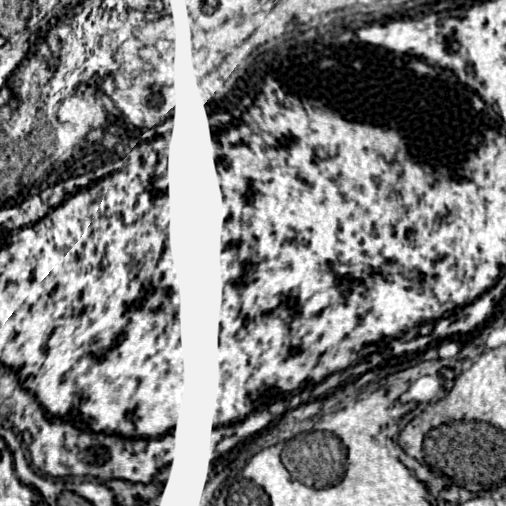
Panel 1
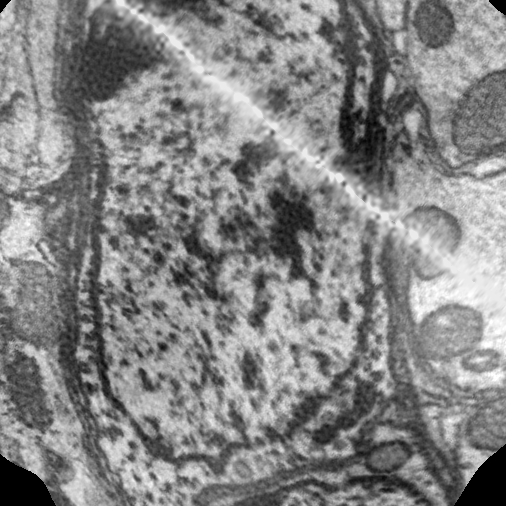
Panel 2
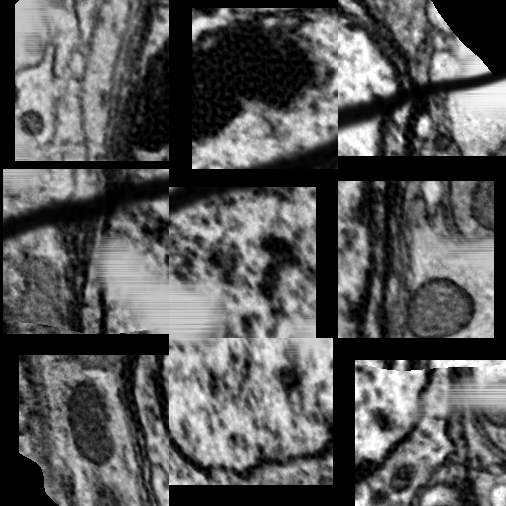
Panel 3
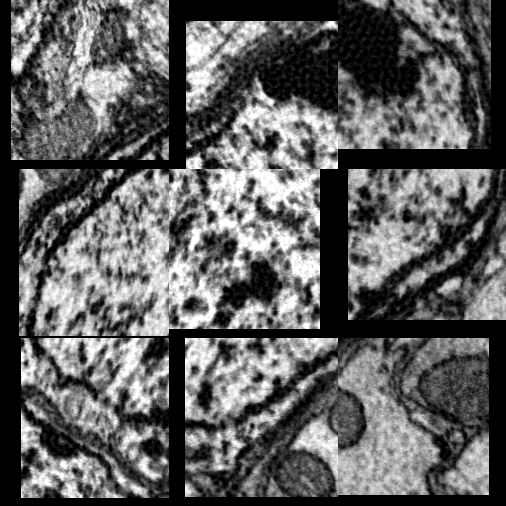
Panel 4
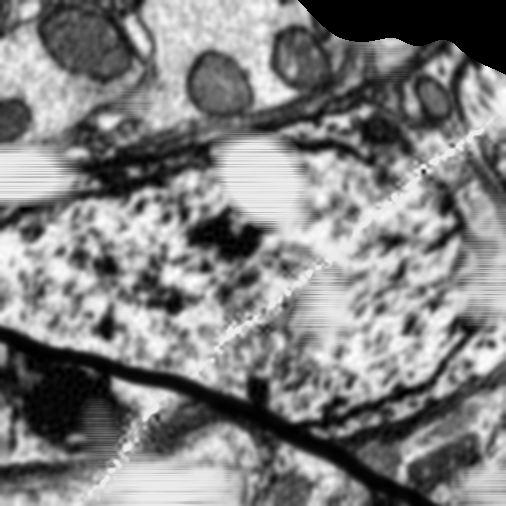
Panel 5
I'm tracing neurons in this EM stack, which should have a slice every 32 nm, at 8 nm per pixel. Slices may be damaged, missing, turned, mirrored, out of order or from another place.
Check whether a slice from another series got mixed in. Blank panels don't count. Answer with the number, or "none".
none

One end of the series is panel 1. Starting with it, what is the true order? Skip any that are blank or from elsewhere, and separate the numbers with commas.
1, 3, 4, 2, 5

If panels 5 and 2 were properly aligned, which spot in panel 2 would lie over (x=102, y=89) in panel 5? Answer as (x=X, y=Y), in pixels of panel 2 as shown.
(x=445, y=122)

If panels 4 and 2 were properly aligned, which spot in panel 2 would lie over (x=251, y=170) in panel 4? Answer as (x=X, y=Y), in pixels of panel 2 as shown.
(x=198, y=152)

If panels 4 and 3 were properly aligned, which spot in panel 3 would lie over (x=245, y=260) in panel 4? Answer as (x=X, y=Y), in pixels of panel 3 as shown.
(x=253, y=248)

